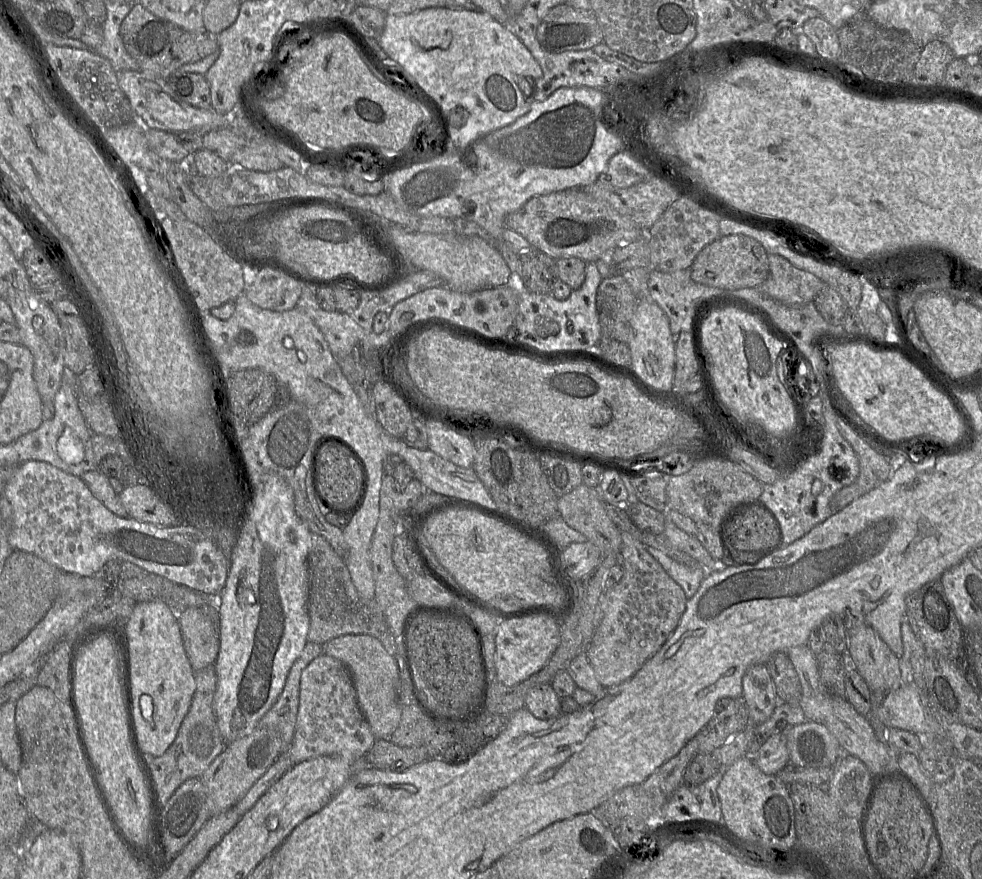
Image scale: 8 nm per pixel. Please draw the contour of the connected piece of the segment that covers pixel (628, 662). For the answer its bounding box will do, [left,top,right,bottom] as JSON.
[586,531,687,689]

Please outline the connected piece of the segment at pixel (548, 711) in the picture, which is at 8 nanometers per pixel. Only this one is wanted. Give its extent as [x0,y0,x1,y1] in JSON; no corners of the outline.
[525,684,563,719]

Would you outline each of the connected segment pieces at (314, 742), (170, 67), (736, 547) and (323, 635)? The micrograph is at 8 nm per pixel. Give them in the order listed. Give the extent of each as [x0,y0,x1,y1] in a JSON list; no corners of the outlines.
[[234,654,376,816],[120,2,218,79],[722,506,781,565],[307,533,403,655]]

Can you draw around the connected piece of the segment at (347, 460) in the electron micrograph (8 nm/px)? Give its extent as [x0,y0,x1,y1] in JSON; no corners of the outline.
[316,443,361,508]

